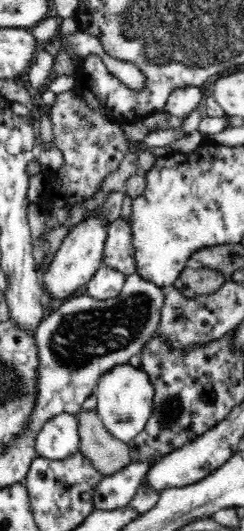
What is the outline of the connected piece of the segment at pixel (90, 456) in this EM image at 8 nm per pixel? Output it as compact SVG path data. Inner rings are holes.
M96 411L76 414L79 418L80 449L83 456L104 478L130 465L127 443L114 438Z

